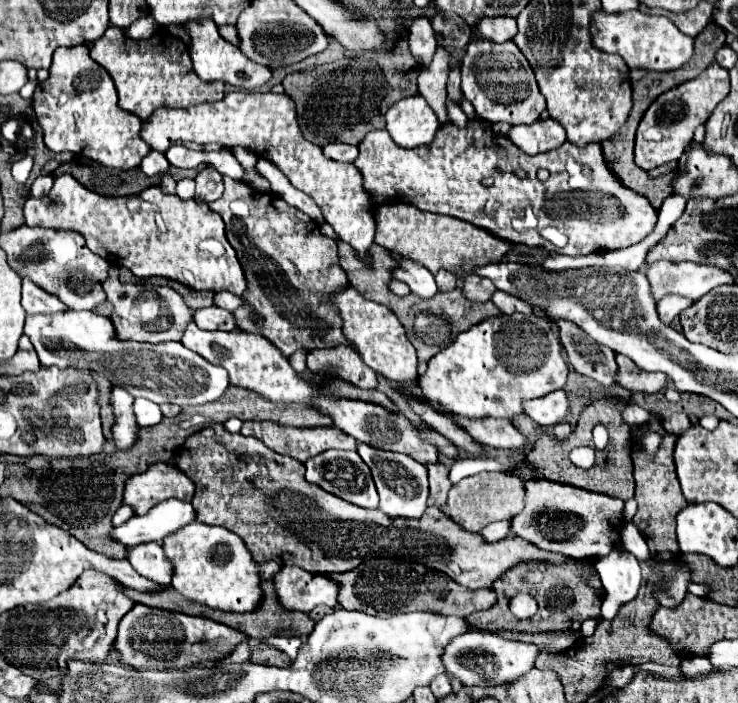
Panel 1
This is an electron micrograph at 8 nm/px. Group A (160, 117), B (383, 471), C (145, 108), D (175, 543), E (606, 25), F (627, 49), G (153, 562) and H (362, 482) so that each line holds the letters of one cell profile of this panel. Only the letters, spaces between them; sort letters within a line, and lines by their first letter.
A
B
C
D
E F
G
H

